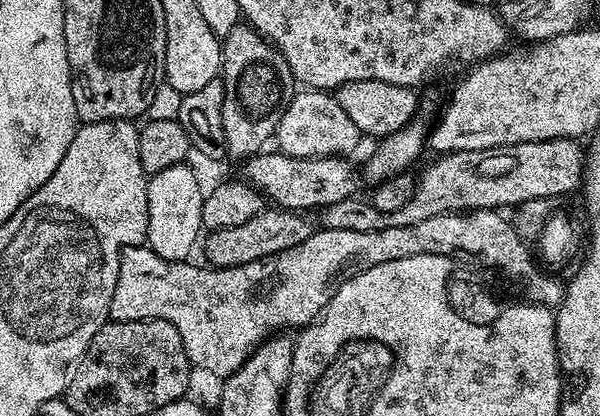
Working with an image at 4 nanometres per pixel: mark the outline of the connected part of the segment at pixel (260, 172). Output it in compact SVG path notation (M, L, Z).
M264 150L254 155L251 155L249 158L243 161L242 174L241 177L250 183L251 186L255 190L261 191L261 193L270 201L270 199L274 200L273 202L277 207L281 209L293 210L295 212L308 212L310 208L315 208L315 210L321 210L325 208L325 206L332 205L336 202L340 202L340 200L348 199L353 197L357 193L357 186L358 186L358 176L360 180L360 174L358 174L355 168L348 162L350 161L347 157L334 155L332 157L314 157L314 158L306 158L306 157L290 157L287 154L283 154L281 151L272 150L272 152L268 152L269 150Z

